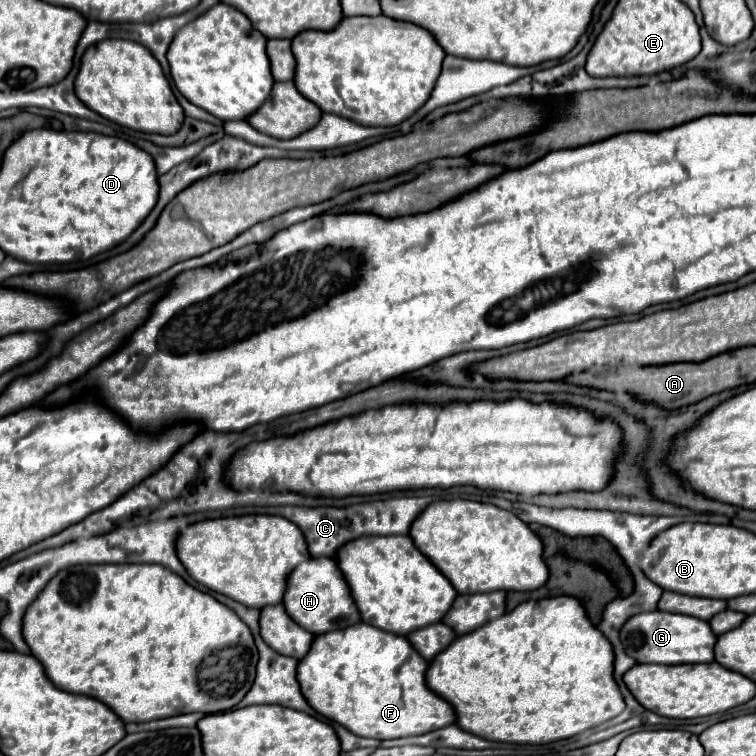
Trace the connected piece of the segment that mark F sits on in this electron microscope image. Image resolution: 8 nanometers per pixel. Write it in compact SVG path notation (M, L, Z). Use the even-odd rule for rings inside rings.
M361 622L345 630L317 634L309 652L297 664L297 682L301 686L301 694L317 714L345 726L355 736L387 740L427 734L455 722L453 708L427 688L425 670L427 660L415 652L405 636L389 634Z

